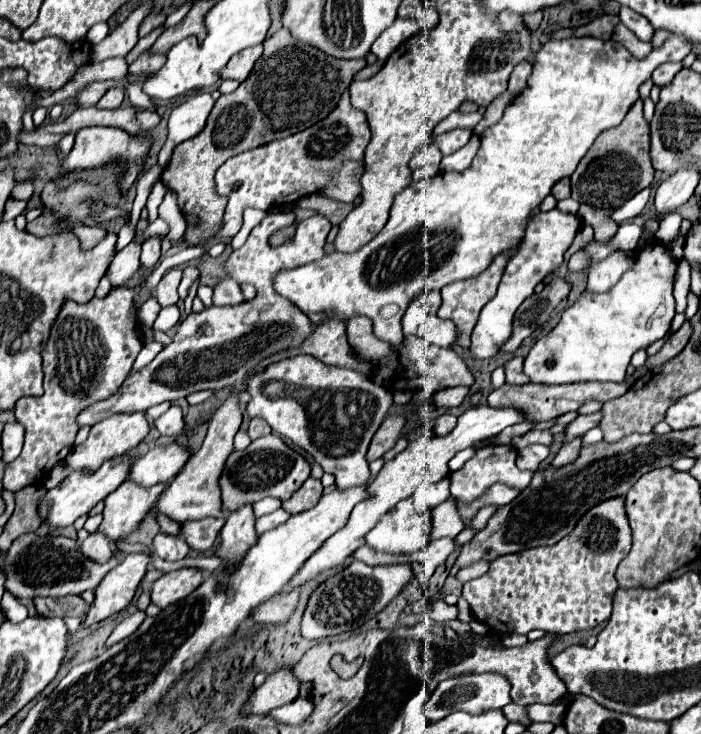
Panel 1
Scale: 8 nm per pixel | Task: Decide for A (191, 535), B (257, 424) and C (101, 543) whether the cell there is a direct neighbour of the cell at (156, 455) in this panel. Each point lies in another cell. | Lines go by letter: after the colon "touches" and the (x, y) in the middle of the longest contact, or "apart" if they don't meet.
A: apart
B: apart
C: apart

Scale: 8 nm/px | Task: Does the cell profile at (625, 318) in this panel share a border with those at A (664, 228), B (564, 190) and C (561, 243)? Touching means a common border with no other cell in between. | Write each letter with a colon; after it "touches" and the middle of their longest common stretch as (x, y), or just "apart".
A: touches (659, 243)
B: apart
C: apart

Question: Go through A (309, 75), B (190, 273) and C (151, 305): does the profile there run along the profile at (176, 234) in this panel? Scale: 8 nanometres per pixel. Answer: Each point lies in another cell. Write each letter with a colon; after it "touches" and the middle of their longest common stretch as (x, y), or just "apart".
A: touches (177, 201)
B: apart
C: apart

